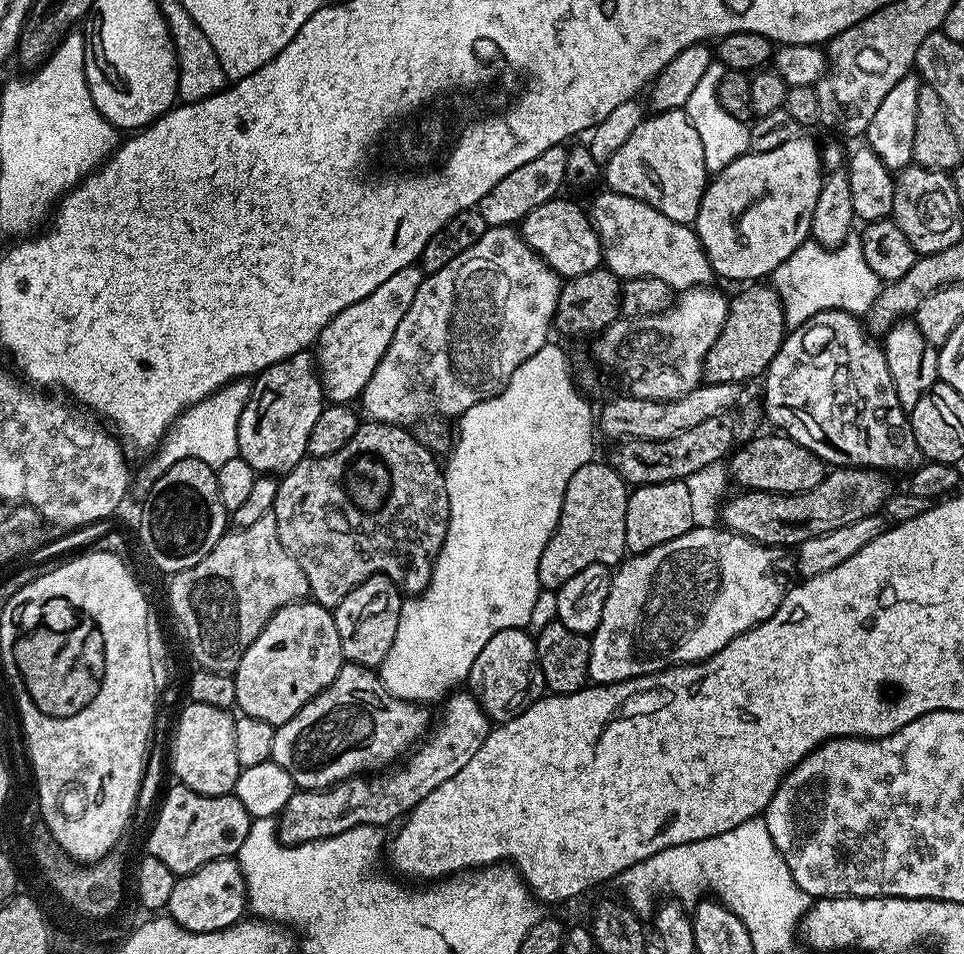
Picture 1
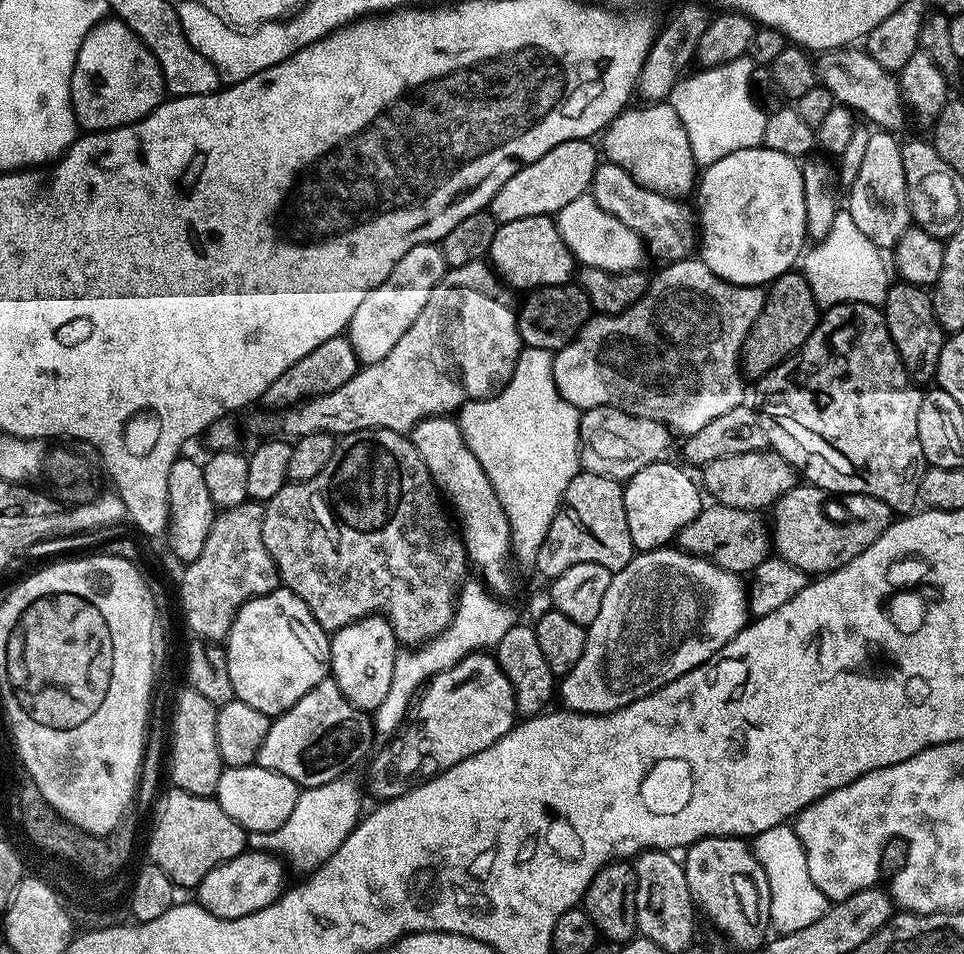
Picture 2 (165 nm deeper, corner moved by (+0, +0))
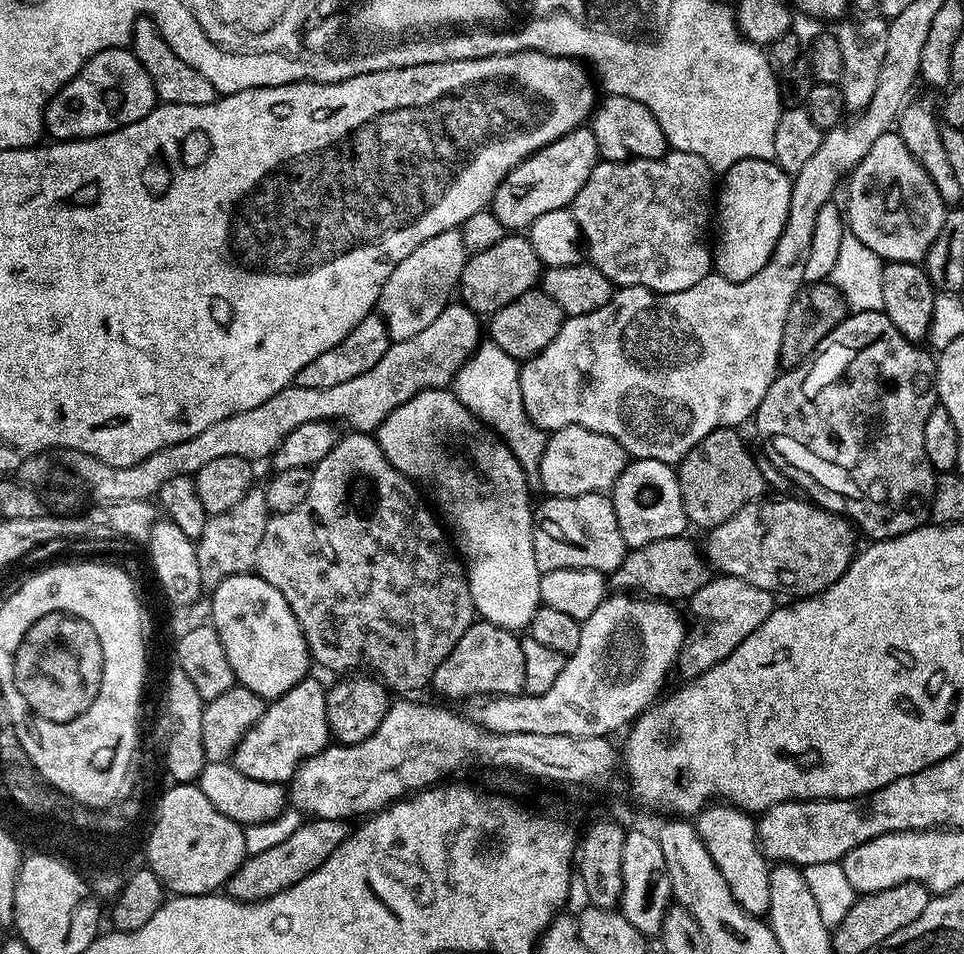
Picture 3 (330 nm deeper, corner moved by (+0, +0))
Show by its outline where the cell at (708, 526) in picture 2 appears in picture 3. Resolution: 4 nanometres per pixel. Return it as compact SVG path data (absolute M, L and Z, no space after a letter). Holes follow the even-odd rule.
M687 535L674 538L662 538L658 542L650 542L641 548L631 549L625 555L622 566L610 573L610 584L616 590L639 589L649 598L659 598L669 602L677 602L683 598L691 598L700 587L710 579L710 565L705 553L688 540ZM709 572L709 573L708 573ZM640 587L640 588L636 588Z

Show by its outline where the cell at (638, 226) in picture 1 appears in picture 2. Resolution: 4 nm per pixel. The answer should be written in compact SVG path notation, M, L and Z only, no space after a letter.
M591 194L574 198L562 210L555 213L554 219L562 234L562 242L585 268L610 270L611 272L634 272L641 267L646 257L646 245L640 235L626 226L614 214L602 210Z

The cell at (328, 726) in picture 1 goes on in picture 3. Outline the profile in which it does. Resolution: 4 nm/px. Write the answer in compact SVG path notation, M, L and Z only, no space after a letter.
M306 678L298 682L294 690L271 701L265 707L256 727L248 731L246 738L242 738L230 763L242 774L246 774L246 778L254 778L258 782L284 784L291 781L304 760L316 756L330 744L326 688L312 679Z

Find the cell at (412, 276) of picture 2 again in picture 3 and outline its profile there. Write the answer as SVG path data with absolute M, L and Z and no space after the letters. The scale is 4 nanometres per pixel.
M455 228L442 234L434 234L434 238L426 238L418 250L410 250L398 266L394 266L394 274L382 286L378 301L378 314L384 319L388 335L393 341L414 338L421 330L426 330L438 314L453 299L457 291L460 275L469 253L464 248L462 234Z

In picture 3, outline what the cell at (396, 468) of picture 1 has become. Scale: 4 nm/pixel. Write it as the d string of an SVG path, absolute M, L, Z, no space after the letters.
M349 431L341 435L334 450L330 450L330 454L326 454L326 458L322 458L322 462L318 462L312 469L310 491L306 493L305 500L287 514L269 515L266 531L262 533L262 542L258 542L254 569L255 575L270 582L270 586L274 586L274 590L278 590L282 598L286 598L290 610L294 610L294 618L298 618L298 626L306 638L308 651L315 663L317 660L328 672L340 672L336 674L352 674L357 670L367 670L379 677L393 693L398 692L396 694L416 694L419 688L427 689L434 678L434 670L438 670L438 666L446 662L450 650L458 646L458 638L462 638L462 634L466 634L466 630L477 619L476 607L468 585L468 574L461 557L454 551L433 509L431 507L428 509L420 501L420 495L422 496L421 489L389 462L375 435Z

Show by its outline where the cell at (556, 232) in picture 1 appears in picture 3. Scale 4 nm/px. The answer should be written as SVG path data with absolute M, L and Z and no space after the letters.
M506 234L500 239L498 246L490 246L490 250L469 255L460 275L458 296L473 312L491 314L514 302L514 298L533 291L541 276L540 259L527 235Z

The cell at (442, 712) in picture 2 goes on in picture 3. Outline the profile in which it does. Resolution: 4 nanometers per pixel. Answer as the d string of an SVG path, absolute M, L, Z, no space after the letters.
M477 619L458 638L458 646L450 650L446 662L434 670L431 691L448 700L464 700L467 696L519 696L526 682L526 658L522 654L521 637L513 629L494 626L489 620Z

